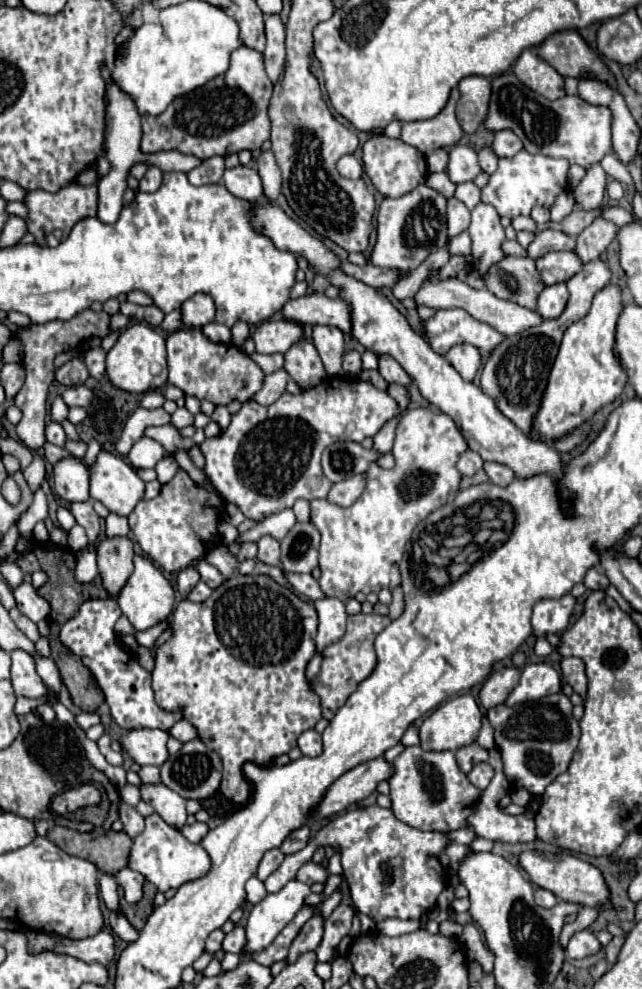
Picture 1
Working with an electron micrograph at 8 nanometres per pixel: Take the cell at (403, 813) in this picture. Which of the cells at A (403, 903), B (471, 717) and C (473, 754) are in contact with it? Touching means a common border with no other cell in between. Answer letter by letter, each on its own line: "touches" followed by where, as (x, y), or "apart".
A: touches (415, 828)
B: touches (434, 750)
C: touches (457, 763)

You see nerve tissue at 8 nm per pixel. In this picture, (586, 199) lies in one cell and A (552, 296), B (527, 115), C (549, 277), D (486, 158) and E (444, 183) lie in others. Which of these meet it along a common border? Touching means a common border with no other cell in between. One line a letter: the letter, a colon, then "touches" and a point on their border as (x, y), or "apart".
A: apart
B: touches (593, 165)
C: apart
D: apart
E: apart

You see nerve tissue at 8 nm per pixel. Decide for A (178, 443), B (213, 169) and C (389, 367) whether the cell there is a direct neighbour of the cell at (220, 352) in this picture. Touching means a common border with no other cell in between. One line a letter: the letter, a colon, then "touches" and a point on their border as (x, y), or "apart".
A: apart
B: apart
C: apart

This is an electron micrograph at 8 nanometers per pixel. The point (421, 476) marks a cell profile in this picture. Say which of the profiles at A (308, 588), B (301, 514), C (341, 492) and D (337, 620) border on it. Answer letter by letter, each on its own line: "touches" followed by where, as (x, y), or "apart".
A: touches (320, 587)
B: touches (310, 510)
C: touches (356, 498)
D: touches (335, 597)

